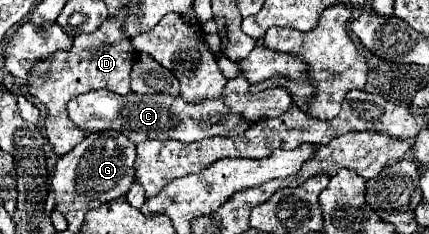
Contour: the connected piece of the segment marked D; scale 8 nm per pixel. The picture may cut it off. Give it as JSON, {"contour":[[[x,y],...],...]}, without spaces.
{"contour":[[[106,19],[94,33],[78,35],[72,39],[72,47],[68,51],[54,53],[52,57],[38,61],[34,69],[28,73],[28,93],[36,97],[44,107],[44,131],[50,147],[58,157],[70,153],[88,133],[76,127],[66,113],[66,103],[80,93],[88,93],[94,89],[108,89],[112,93],[126,95],[130,93],[130,63],[134,63],[134,47],[126,37],[122,37],[122,29],[118,29],[118,21]]]}

